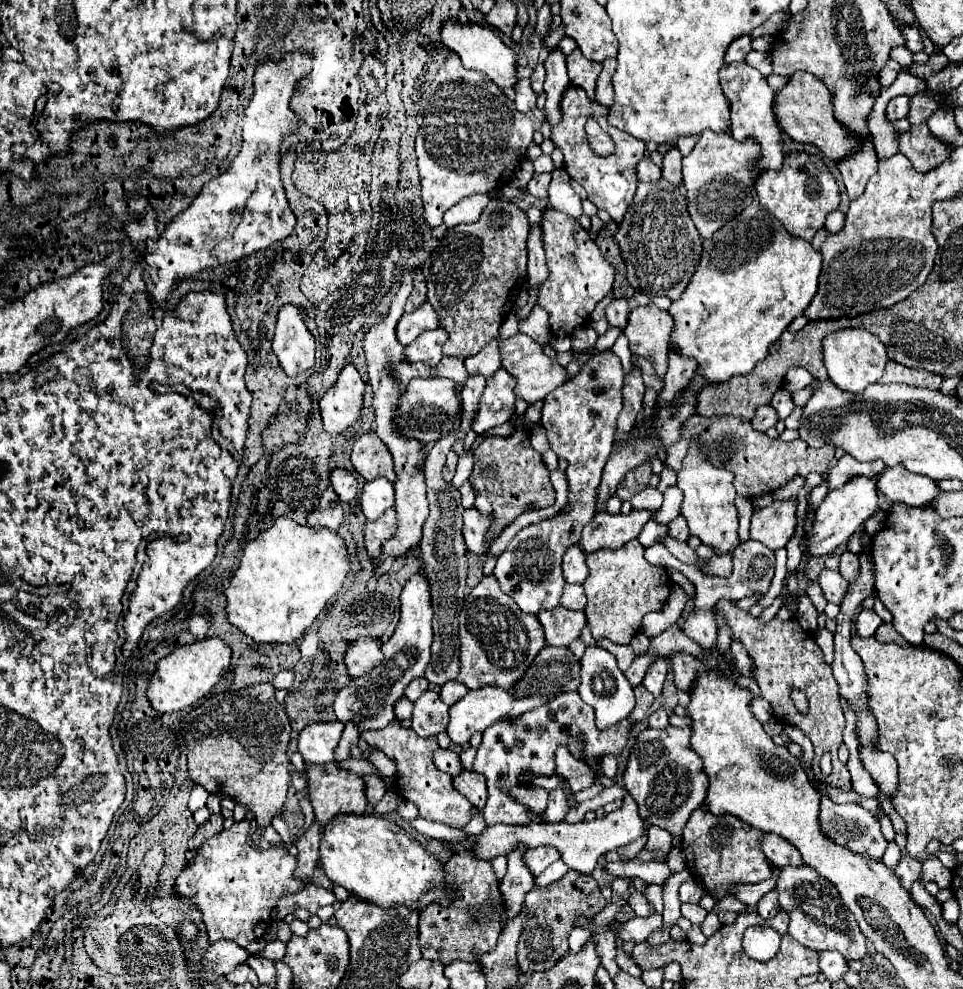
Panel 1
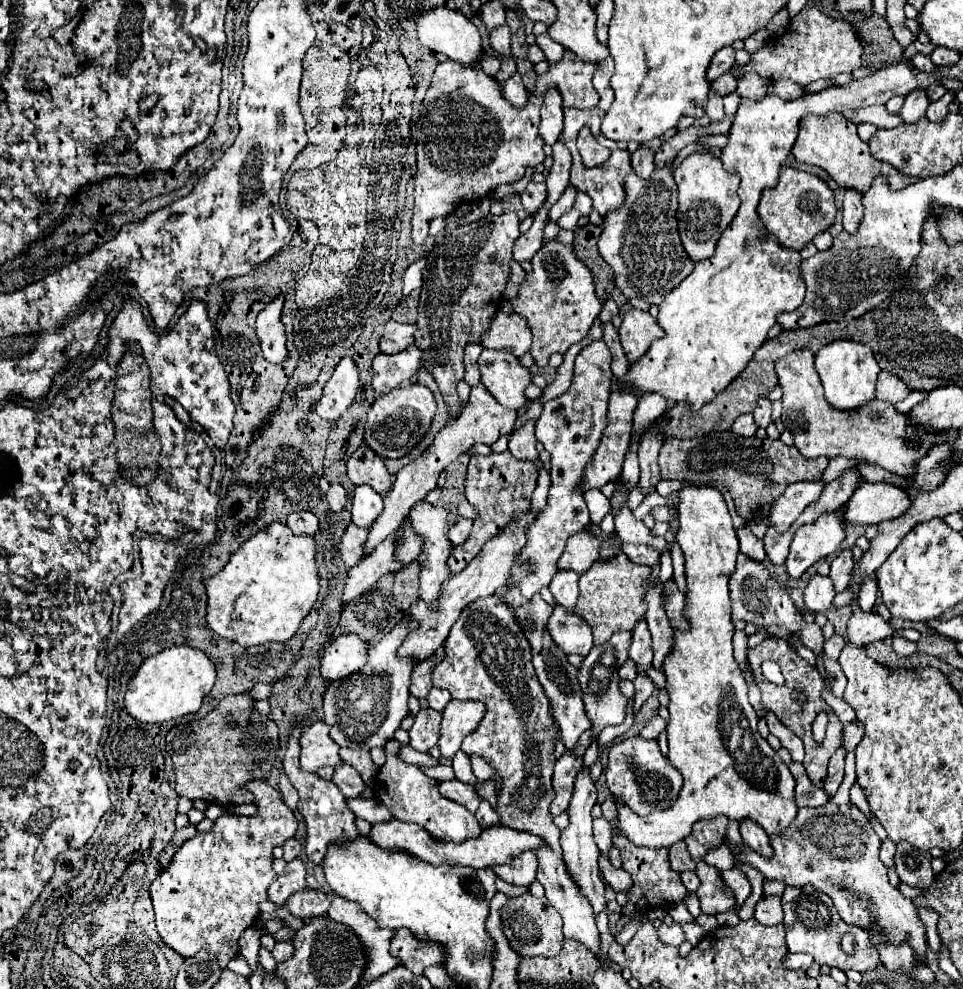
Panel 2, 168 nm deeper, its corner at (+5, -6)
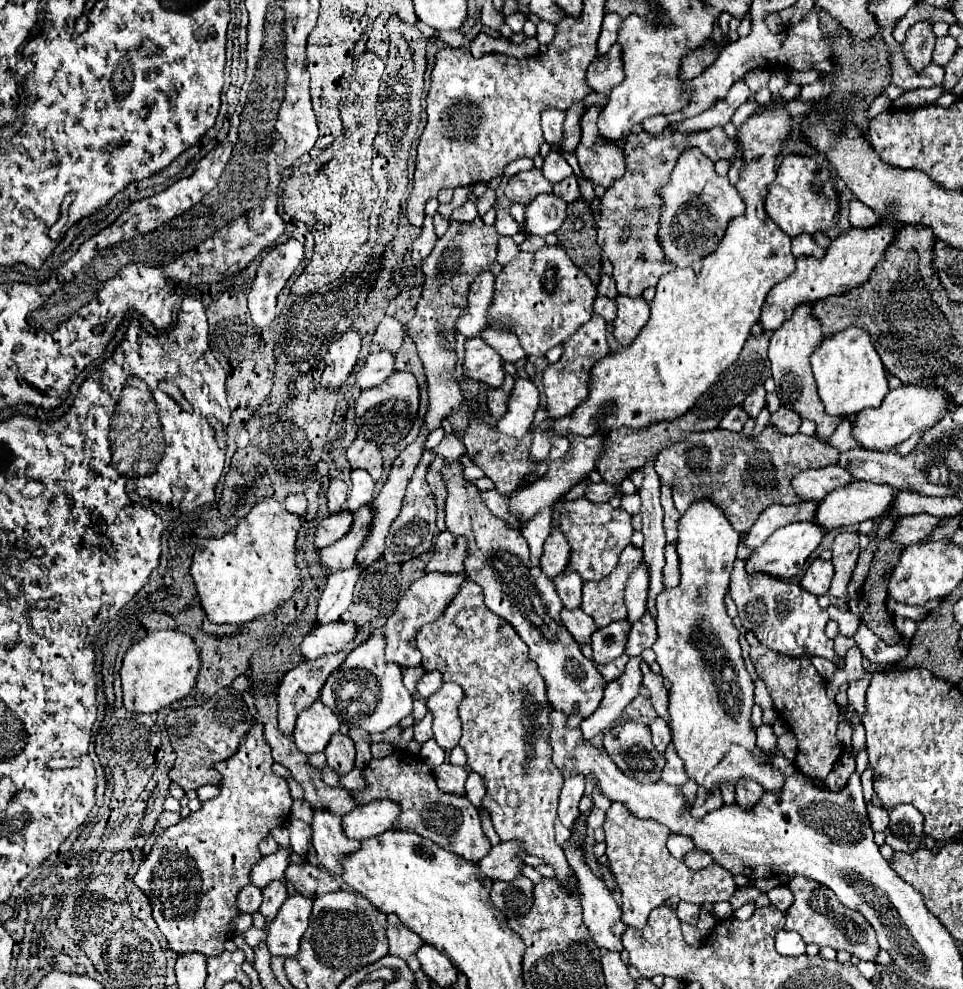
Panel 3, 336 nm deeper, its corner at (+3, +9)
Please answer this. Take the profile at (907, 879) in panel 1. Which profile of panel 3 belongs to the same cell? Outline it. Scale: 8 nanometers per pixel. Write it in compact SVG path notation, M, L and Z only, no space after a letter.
M867 806L867 812L869 812L869 820L871 820L873 830L883 832L887 828L887 824L889 824L887 812L881 806Z

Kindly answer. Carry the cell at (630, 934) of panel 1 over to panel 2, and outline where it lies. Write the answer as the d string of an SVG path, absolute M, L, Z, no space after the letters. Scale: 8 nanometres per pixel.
M673 923L673 925L661 925L659 927L659 939L667 945L673 945L673 947L679 947L683 941L685 941L685 933L681 929L681 925Z

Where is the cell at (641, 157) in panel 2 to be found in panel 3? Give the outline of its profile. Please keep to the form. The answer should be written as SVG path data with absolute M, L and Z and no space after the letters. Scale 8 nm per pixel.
M651 116L649 120L643 120L641 126L649 134L659 134L659 132L663 132L667 128L667 120L665 120L665 116Z

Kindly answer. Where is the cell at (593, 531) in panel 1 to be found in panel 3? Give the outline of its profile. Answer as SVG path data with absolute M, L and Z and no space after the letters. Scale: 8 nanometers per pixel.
M553 532L553 536L549 536L545 540L543 546L543 556L541 556L541 568L543 572L553 578L557 576L571 560L571 546L569 540L565 538L563 532Z

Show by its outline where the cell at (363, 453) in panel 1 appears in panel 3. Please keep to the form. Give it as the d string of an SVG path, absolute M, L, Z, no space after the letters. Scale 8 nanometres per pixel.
M357 436L353 444L347 450L347 460L351 468L363 468L371 474L373 480L381 478L383 472L383 456L377 444L365 440L363 436Z

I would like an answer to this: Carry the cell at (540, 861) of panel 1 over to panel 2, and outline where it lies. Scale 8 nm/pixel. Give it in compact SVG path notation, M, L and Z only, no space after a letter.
M523 851L523 855L517 855L511 859L511 863L495 865L491 867L493 873L513 885L531 885L535 881L537 873L537 857L533 851Z

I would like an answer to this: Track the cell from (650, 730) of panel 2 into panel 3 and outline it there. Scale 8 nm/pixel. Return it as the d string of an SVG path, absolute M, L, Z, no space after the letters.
M655 716L655 720L649 724L649 730L651 730L651 734L653 734L653 744L655 744L657 750L663 754L665 748L669 746L669 742L671 742L671 732L669 732L667 722L665 722L661 716Z

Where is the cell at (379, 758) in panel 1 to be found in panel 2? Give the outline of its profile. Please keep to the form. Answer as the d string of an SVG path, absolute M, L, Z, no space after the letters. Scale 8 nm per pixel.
M325 721L311 723L301 733L301 769L315 773L325 765L339 765L339 745L329 737L329 727Z

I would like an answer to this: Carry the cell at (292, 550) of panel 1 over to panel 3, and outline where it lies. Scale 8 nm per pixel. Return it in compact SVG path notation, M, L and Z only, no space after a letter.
M273 498L259 500L239 526L223 538L201 540L191 564L201 606L211 622L241 626L263 614L275 614L301 586L297 566L297 534L303 520Z

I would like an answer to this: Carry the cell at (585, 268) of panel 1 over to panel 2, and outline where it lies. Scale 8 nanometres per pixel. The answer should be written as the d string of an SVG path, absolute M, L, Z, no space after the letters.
M551 241L531 259L531 271L525 275L515 297L509 299L513 311L531 325L533 343L529 353L537 367L547 367L553 353L565 353L573 343L579 343L599 317L601 301L595 295L595 281L591 271L575 257L571 245Z

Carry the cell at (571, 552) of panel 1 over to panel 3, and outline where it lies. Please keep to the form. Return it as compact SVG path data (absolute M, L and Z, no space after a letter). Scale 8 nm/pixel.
M575 570L561 572L559 576L553 578L553 582L555 582L557 594L563 600L563 606L567 610L573 610L573 608L581 606L581 588L583 588L583 582L581 582L579 572L575 572Z

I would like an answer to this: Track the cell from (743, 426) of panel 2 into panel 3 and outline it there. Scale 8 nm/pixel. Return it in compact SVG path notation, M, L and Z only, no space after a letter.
M733 406L731 412L721 420L721 428L727 428L727 430L735 430L735 432L741 432L743 430L743 424L747 422L747 412L741 408L741 406Z

